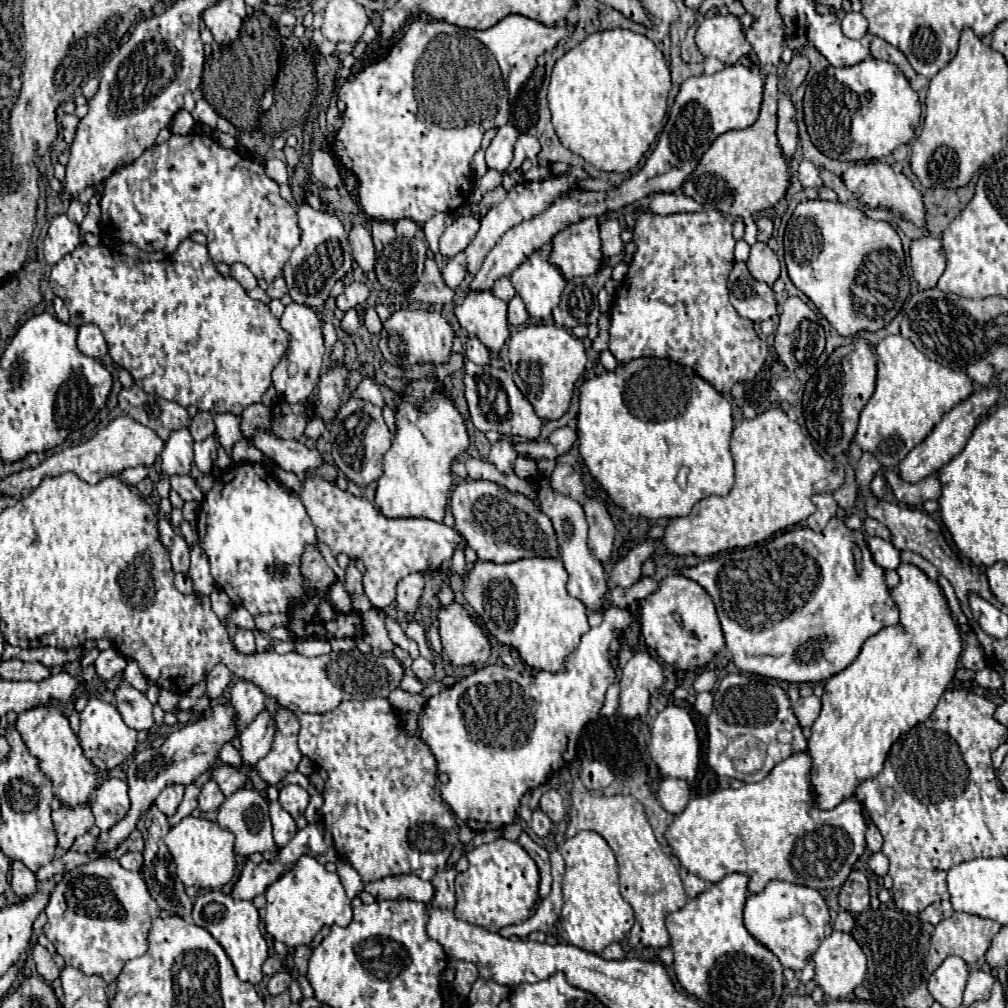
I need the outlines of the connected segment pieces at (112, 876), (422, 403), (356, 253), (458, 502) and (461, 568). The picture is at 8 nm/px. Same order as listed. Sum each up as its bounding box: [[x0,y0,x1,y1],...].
[[43,857,159,983],[375,377,469,521],[349,223,375,271],[453,481,559,563],[451,547,467,579]]

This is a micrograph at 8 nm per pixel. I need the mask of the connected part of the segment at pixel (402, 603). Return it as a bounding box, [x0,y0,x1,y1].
[397,573,425,617]

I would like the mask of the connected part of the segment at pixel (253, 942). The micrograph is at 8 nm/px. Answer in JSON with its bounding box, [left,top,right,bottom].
[193,891,267,985]

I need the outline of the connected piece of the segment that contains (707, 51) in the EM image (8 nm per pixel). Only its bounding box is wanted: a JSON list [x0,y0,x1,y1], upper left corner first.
[695,13,751,65]

